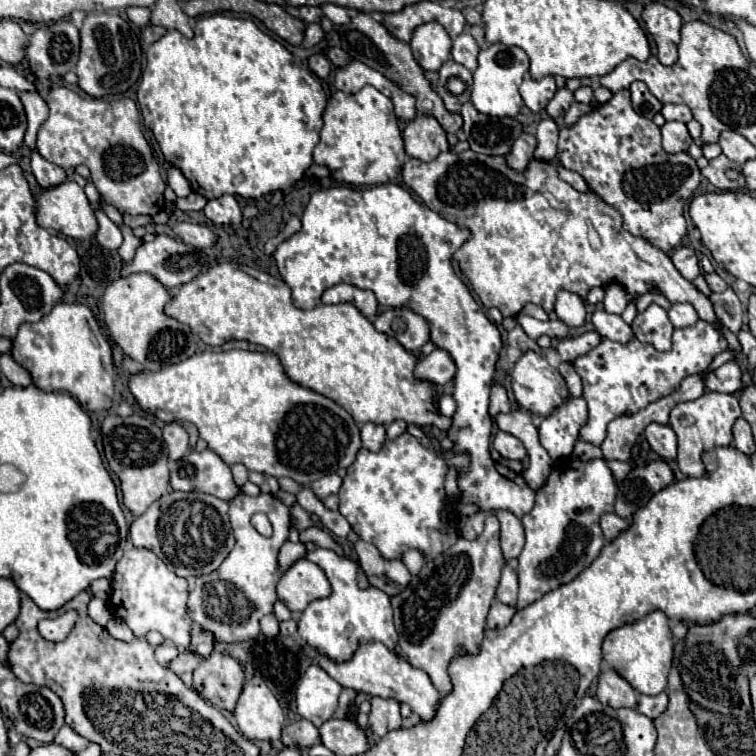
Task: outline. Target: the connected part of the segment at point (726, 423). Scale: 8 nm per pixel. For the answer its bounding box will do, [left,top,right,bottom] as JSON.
[670,391,742,477]

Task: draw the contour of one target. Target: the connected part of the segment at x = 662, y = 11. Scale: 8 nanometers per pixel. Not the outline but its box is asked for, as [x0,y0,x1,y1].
[642,1,682,65]

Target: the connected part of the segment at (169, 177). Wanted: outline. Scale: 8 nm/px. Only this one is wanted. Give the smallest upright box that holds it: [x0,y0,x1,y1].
[166,167,192,197]

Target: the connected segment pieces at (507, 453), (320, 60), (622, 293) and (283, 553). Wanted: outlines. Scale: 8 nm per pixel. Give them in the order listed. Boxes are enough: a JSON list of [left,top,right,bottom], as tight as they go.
[[494,431,526,459],[310,55,330,77],[604,283,632,315],[280,541,306,573]]

